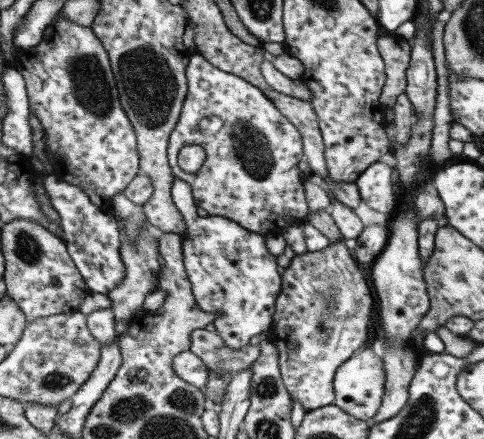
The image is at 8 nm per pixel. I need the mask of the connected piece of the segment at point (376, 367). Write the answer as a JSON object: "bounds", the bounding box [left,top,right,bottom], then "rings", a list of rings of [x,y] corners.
{"bounds":[332,347,384,421],"rings":[[[370,347],[358,348],[345,360],[334,373],[332,387],[334,392],[333,406],[356,420],[367,421],[376,414],[384,396],[383,360],[372,353]]]}

